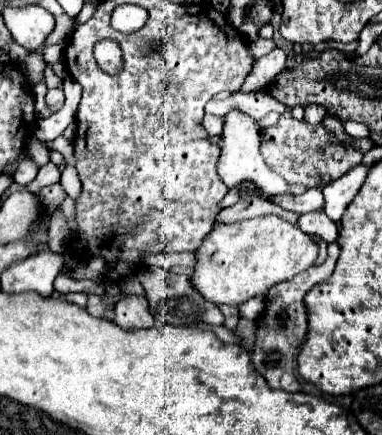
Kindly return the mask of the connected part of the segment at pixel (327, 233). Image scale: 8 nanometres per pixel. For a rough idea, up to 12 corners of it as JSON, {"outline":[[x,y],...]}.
{"outline":[[325,212],[303,214],[297,228],[327,244],[337,242],[337,226]]}

